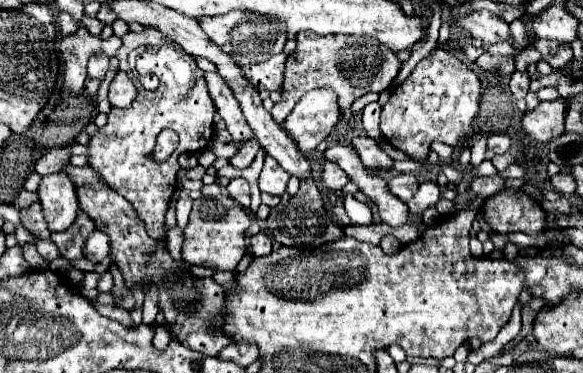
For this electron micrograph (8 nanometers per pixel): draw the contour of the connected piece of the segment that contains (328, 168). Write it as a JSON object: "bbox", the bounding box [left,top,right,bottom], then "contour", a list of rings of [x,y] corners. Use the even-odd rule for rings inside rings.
{"bbox":[323,161,347,191],"contour":[[[325,161],[323,165],[323,183],[333,189],[333,191],[339,191],[347,185],[347,175],[339,169],[339,165],[335,165],[333,161]]]}

